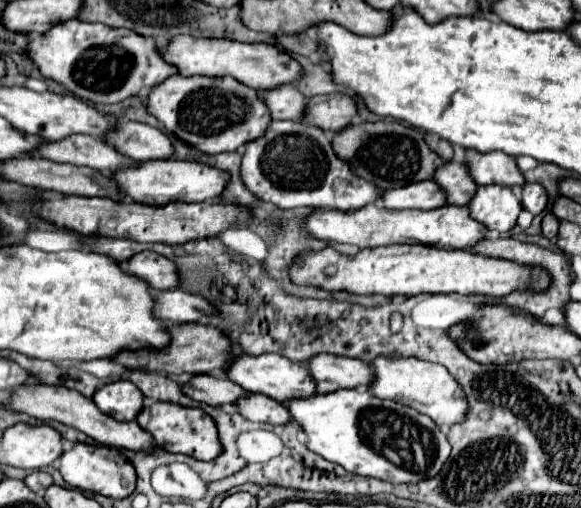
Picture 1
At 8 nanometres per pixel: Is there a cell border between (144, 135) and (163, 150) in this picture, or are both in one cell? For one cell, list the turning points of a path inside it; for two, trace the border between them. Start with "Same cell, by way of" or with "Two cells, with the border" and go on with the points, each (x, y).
Same cell, by way of (156, 138)

